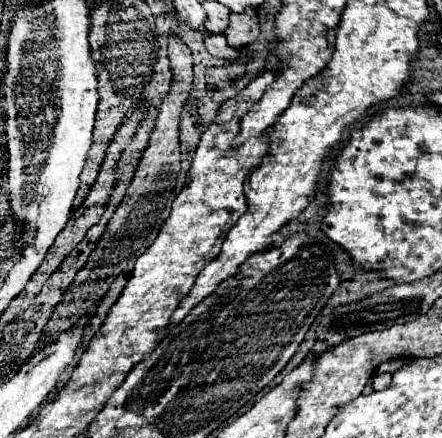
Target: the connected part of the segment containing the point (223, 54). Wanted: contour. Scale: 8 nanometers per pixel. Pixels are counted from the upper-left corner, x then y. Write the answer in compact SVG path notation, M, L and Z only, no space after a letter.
M221 33L219 35L207 35L205 47L213 57L221 57L221 59L227 59L227 61L233 61L233 59L239 57L237 49L229 47L227 41L225 41L225 35L221 35Z

